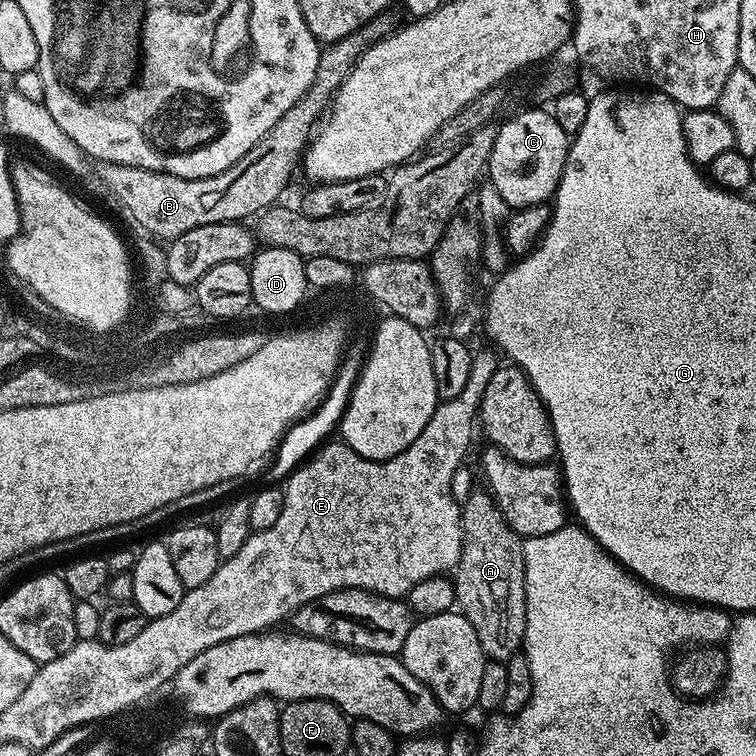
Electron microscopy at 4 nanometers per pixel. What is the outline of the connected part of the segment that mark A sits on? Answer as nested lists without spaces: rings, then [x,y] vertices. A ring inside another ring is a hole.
[[[474,490],[470,494],[470,498],[466,498],[466,502],[460,505],[460,525],[462,526],[462,554],[460,560],[454,569],[454,583],[456,585],[456,608],[470,622],[470,626],[474,626],[474,630],[478,634],[478,642],[482,646],[485,657],[492,662],[507,662],[507,660],[517,655],[524,647],[524,635],[526,634],[526,570],[524,569],[524,540],[516,531],[508,525],[506,518],[502,514],[502,510],[496,504],[496,499],[492,497],[492,493],[487,490]]]

